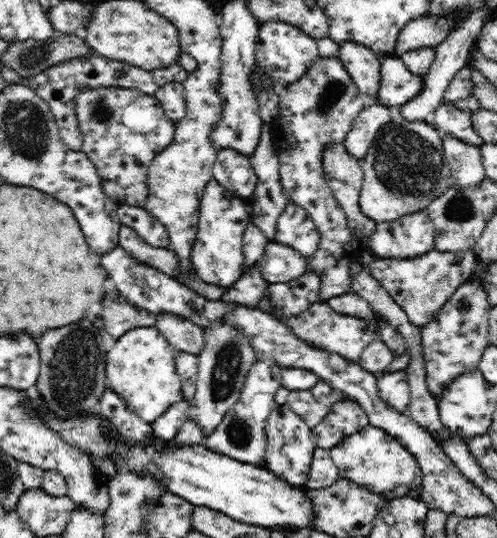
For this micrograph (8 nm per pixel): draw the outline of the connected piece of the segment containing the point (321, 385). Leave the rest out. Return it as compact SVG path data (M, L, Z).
M320 379L310 390L290 391L286 406L313 428L324 420L324 416L331 411L332 404L348 400L350 398L346 393L332 388L328 381Z

